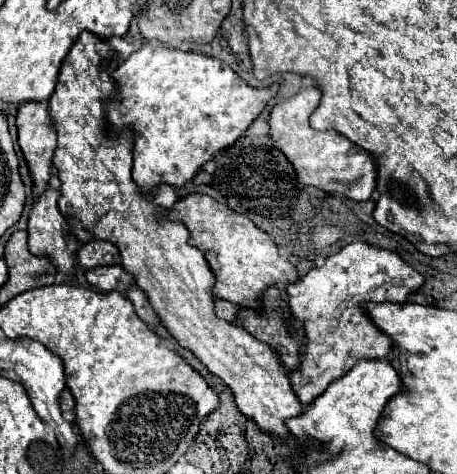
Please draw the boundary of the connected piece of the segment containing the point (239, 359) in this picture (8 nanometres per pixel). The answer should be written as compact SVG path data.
M81 32L75 44L69 48L57 76L55 92L49 98L49 116L51 124L57 132L57 148L53 156L53 166L59 172L61 180L61 198L59 198L59 210L65 216L71 232L79 242L91 242L91 240L107 240L113 242L119 248L123 268L131 272L137 280L137 286L147 294L151 306L159 314L165 328L171 332L171 336L187 350L195 354L199 362L203 362L215 376L219 376L235 396L237 408L253 418L261 430L267 434L289 440L291 434L285 428L285 420L301 414L301 404L297 396L291 392L291 384L287 378L287 370L281 366L275 352L255 340L245 328L221 320L213 312L215 296L211 292L213 288L213 272L205 264L203 252L189 246L189 230L181 222L169 222L167 210L161 206L155 206L151 196L145 196L139 192L137 184L131 178L131 148L133 138L131 132L121 132L117 140L111 140L107 120L105 120L105 100L117 92L117 84L113 82L107 68L117 68L121 64L121 56L111 48L109 40L101 40L99 36L91 32Z

